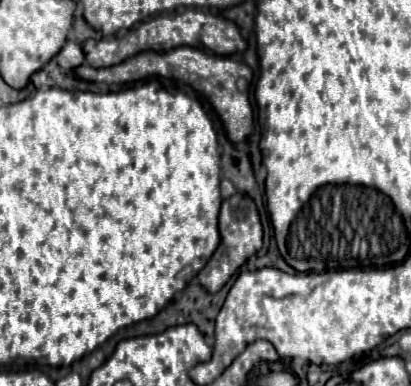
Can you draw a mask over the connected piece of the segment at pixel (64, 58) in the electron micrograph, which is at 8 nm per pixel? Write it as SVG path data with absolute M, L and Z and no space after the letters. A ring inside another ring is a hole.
M66 41L66 45L62 47L62 51L56 55L56 61L62 67L62 71L78 69L84 63L84 51L82 51L82 47L78 43Z

